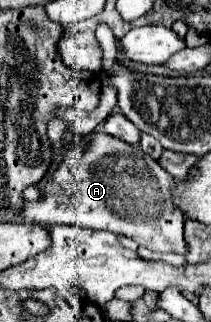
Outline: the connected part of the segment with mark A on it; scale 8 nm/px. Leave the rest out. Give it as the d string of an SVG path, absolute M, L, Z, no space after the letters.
M104 132L90 134L88 142L82 150L74 144L66 148L64 158L54 170L52 178L46 182L42 190L42 198L36 202L26 202L18 216L22 222L36 222L36 224L72 224L80 228L92 230L106 230L114 232L116 236L126 236L146 246L154 252L174 252L174 254L188 254L188 244L184 240L184 214L172 202L172 190L176 188L176 180L148 154L142 152L140 146L124 144L122 140L108 136Z

